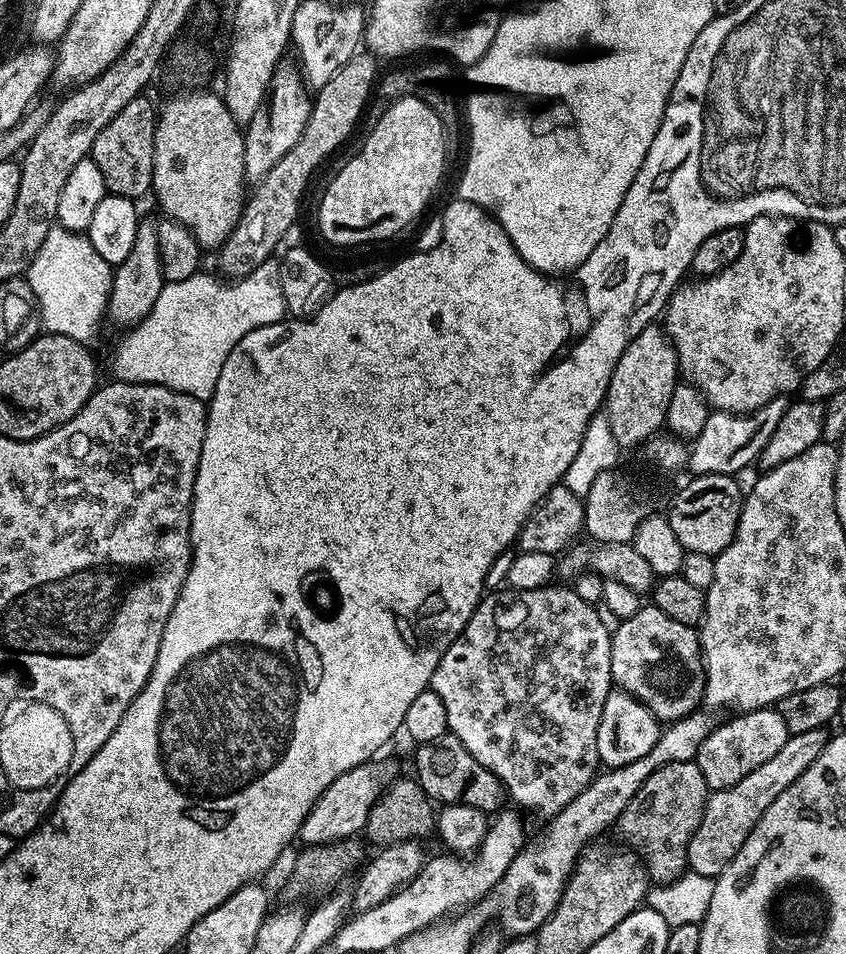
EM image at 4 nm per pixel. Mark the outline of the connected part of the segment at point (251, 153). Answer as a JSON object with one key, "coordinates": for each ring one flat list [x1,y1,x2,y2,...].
{"coordinates":[[281,66,276,69,268,83,268,95,258,106,254,118,250,118,250,122,243,129,245,181,260,181,284,154,289,153,310,118,312,102,310,89,295,67]]}

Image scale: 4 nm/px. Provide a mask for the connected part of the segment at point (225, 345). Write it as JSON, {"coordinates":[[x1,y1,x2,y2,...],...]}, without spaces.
{"coordinates":[[279,259,262,262,256,270,240,280,227,280,216,274,207,276,206,272,201,270,190,278,182,278,182,282,165,283,162,294,158,294,158,302,154,302,146,319,125,331,128,333,124,341,112,356,112,372,117,381,157,384,207,402,212,399,216,379,218,374,222,374,222,366,226,366,226,358,230,358,230,350,234,350,234,346,238,346,238,342,242,342,250,330,258,330,285,319,288,307,282,298]]}

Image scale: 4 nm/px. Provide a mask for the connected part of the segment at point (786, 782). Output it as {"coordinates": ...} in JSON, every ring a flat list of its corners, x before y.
{"coordinates":[[825,729,806,730,806,734,789,735,786,746,774,754,767,762,762,762,758,770,750,770,746,778,739,780,729,788,717,788,709,795,702,822,698,822,698,830,690,838,688,847,688,868,703,876,717,877,724,867,738,854,742,842,754,830,758,818,766,814,766,806,792,785,801,774,818,758,818,754,826,747,830,739]]}

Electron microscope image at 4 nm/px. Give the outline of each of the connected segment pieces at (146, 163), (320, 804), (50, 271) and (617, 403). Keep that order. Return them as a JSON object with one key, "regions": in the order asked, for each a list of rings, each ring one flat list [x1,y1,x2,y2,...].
{"regions":[[[147,95,136,96,94,138,90,158,102,170,102,182,111,195,125,196,139,201,140,196,152,192,152,171,154,170,154,138,156,137,157,105,147,100]],[[369,762,354,766,354,770,346,770,314,802,312,809,306,814,306,818,300,823,299,839,305,845,333,844,336,841,347,841,355,837,355,832,363,833,367,826,368,812,379,799,385,789,397,779,398,773,392,764,376,764]],[[53,226,46,234,46,238,42,242,42,246,38,250,38,254,34,254,32,264,28,267,26,273,26,279,30,290,34,290,34,298,36,299,36,307,40,309,40,323,51,334,62,334,66,338,74,338,81,342,87,341,87,336,92,336,100,328,100,323,105,323,106,313,108,311,108,299,112,293,112,273,114,271,113,265,107,264,102,258,102,254,98,254,98,250,94,250,94,246,88,241,87,235,73,234,70,230,61,228,59,226]],[[659,323,647,324,642,334,622,350,622,358,618,358,614,366,608,387,606,415,610,434,614,434,621,449,643,445,648,437,657,435,665,427,666,406,670,406,670,394,674,394,677,383,678,365,672,341]]]}

